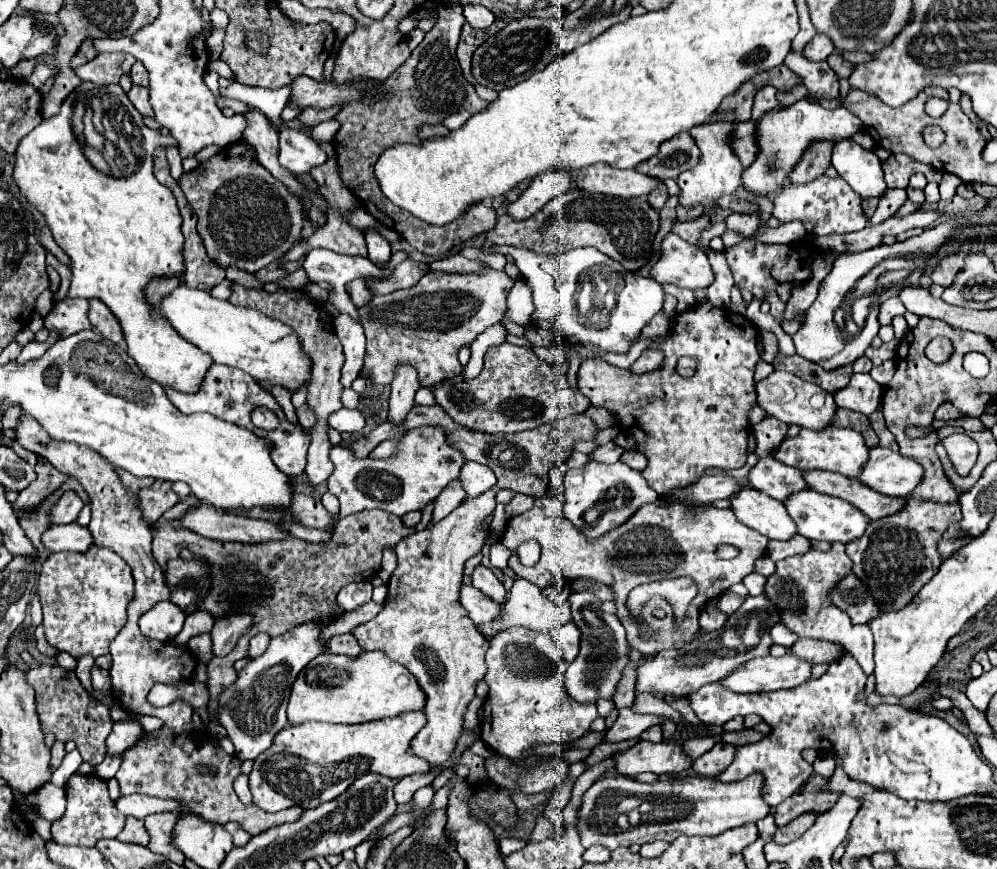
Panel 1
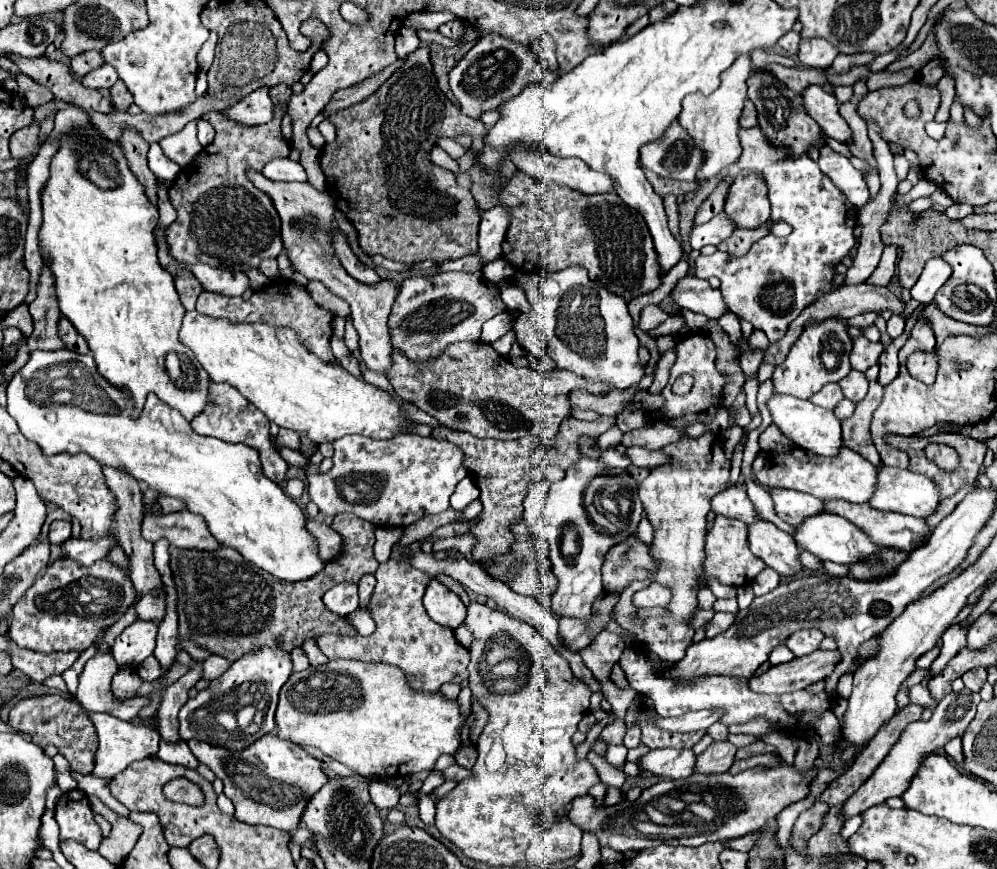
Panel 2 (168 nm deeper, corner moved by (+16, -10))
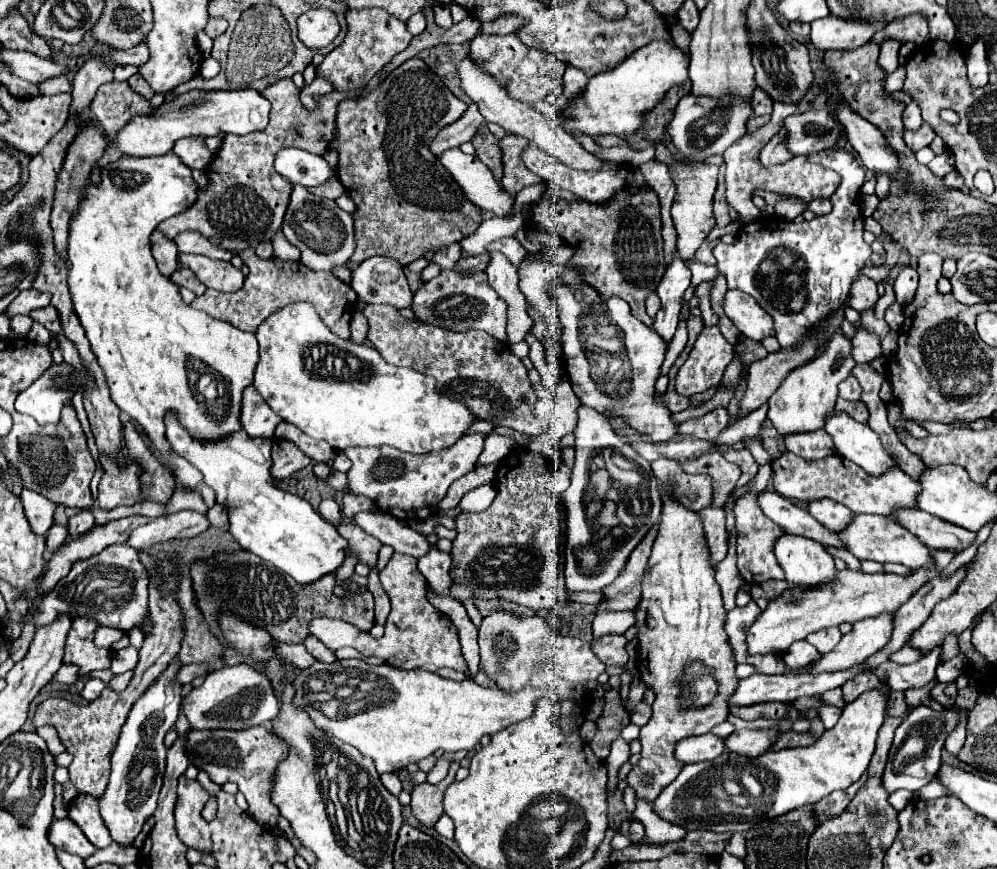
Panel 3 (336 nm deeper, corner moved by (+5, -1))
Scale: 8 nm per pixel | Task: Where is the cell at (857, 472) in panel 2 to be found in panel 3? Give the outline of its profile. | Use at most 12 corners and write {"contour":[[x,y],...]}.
{"contour":[[829,455],[771,461],[779,495],[829,497],[853,513],[915,507],[919,483],[899,467],[869,475]]}

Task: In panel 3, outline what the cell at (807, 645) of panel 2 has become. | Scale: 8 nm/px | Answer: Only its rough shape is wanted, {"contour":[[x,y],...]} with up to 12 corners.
{"contour":[[837,627],[821,629],[807,635],[819,653],[831,651],[841,639]]}

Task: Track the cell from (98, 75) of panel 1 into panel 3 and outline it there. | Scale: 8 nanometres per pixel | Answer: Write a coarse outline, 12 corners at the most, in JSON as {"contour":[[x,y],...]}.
{"contour":[[117,65],[115,81],[127,81],[139,69],[135,65]]}

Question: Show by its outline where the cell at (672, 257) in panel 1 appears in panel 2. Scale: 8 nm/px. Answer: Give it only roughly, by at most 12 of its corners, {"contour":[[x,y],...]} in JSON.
{"contour":[[690,274],[676,282],[678,306],[712,320],[730,312],[720,290]]}

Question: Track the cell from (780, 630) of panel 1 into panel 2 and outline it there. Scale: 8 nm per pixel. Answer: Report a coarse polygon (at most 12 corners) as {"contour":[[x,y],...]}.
{"contour":[[784,644],[780,648],[774,648],[770,654],[770,664],[788,662],[794,658]]}

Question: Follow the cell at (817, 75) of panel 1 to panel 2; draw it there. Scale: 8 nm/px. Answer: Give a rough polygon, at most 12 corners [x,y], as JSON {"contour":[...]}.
{"contour":[[808,86],[806,112],[828,138],[844,144],[852,130],[838,114],[838,100],[822,86]]}

